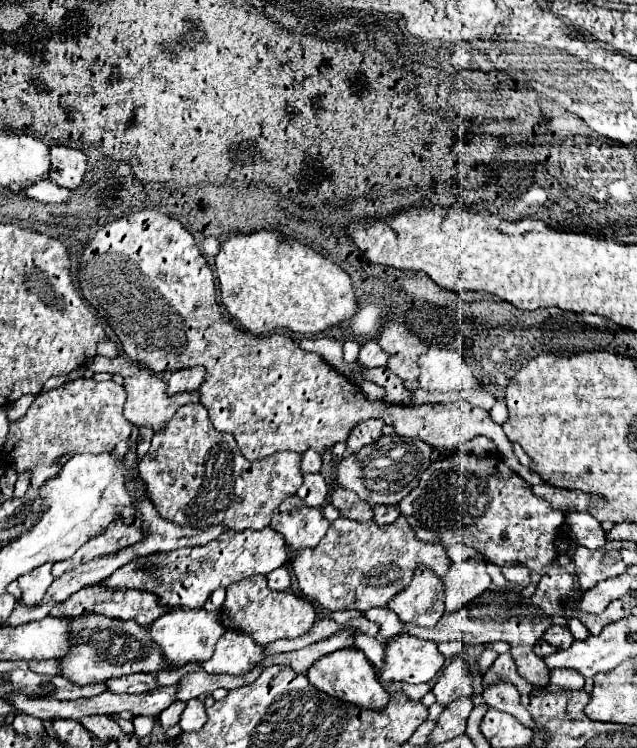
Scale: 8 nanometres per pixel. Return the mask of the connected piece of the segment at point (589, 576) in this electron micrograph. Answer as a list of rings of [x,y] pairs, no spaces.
[[[576,547],[572,559],[576,565],[576,581],[578,581],[578,591],[586,591],[590,589],[596,581],[598,581],[598,573],[602,569],[600,561],[602,561],[604,553],[602,551],[592,551],[586,547]]]

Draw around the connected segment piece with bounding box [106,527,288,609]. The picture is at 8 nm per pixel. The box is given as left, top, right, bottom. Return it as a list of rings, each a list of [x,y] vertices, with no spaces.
[[[272,527],[260,531],[246,529],[238,533],[226,531],[218,539],[200,547],[176,549],[166,555],[138,557],[126,563],[122,569],[116,569],[106,579],[106,585],[154,593],[158,601],[162,601],[162,605],[166,607],[200,609],[214,589],[228,587],[230,583],[236,583],[250,575],[268,575],[274,569],[282,567],[286,559],[288,559],[286,543],[282,541],[282,535]]]

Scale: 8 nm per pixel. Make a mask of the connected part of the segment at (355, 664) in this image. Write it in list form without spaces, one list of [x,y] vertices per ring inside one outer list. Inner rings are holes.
[[[354,647],[328,653],[326,657],[316,661],[308,669],[306,677],[316,689],[320,689],[332,697],[338,697],[342,701],[364,707],[364,709],[382,709],[390,701],[390,693],[376,681],[376,671],[374,671],[372,663],[368,661],[368,657],[360,649],[354,649]]]

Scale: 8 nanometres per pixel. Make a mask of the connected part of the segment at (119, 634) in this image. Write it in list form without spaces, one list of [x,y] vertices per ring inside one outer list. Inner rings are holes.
[[[82,615],[72,621],[72,633],[74,649],[60,663],[64,677],[78,685],[104,683],[112,677],[124,677],[130,673],[170,671],[166,669],[166,661],[162,661],[162,651],[158,649],[158,645],[150,641],[148,629],[140,627],[134,621],[108,619],[104,615]]]

